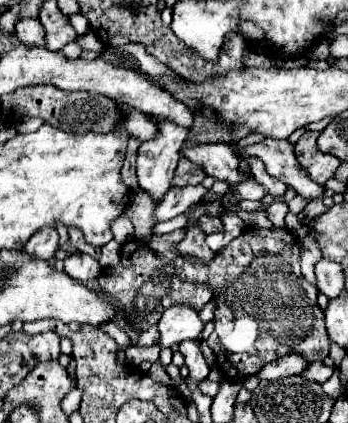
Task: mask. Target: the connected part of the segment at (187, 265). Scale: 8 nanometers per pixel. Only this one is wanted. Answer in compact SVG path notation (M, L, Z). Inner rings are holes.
M249 228L225 250L215 254L211 262L193 264L191 260L179 260L177 266L179 254L175 246L183 234L185 230L153 236L149 246L161 260L175 266L175 274L181 280L205 282L211 286L219 306L215 312L215 330L207 344L215 352L217 366L225 378L247 378L257 374L265 364L293 352L313 362L321 362L329 354L325 318L323 310L317 306L319 290L305 282L299 264L299 242L287 228Z

